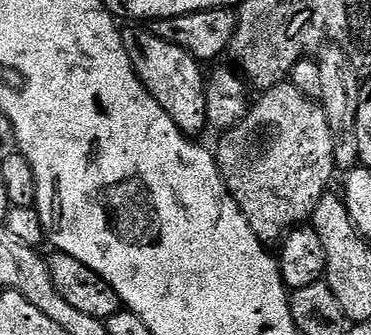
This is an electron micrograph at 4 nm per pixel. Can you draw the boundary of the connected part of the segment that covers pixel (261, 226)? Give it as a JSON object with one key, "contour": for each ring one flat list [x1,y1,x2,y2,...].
{"contour":[[280,84,262,91,259,99,250,103,243,117,226,131,219,142,217,161,223,182,233,200,241,208,249,228,264,244,282,243,295,229,304,225,315,213,317,204,328,193,331,177,337,174,335,165,335,138,331,135,329,120,322,105,314,98,307,98,295,86]]}

